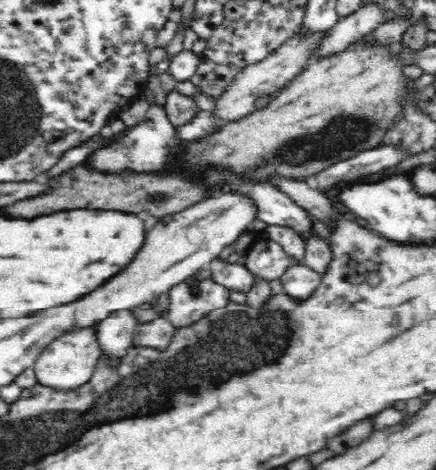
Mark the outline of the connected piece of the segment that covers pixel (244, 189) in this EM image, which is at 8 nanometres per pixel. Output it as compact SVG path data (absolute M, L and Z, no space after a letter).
M150 105L147 119L129 128L121 138L113 140L111 144L93 150L83 164L85 168L97 170L103 174L125 174L125 172L171 174L173 172L173 175L187 179L192 186L199 186L204 196L229 194L247 199L247 202L251 203L252 210L255 211L256 218L265 221L268 225L290 224L302 236L305 236L312 226L312 221L304 208L301 208L286 192L281 192L267 180L258 180L258 177L239 172L238 169L231 168L229 164L215 164L213 160L207 160L201 161L199 165L199 161L193 161L187 141L178 136L178 127L171 124L166 111L159 105Z

